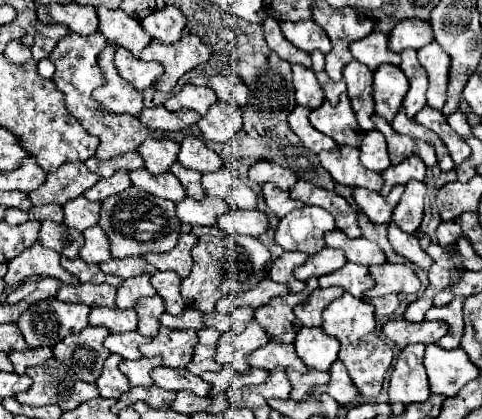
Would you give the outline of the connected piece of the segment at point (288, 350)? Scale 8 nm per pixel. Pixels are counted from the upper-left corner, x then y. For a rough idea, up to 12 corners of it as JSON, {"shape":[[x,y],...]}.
{"shape":[[269,341],[249,355],[251,368],[309,371],[293,345]]}

